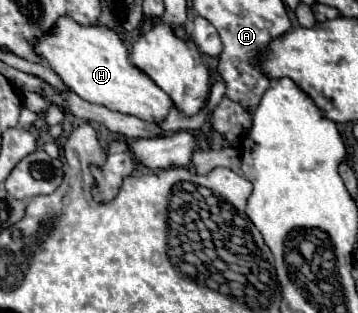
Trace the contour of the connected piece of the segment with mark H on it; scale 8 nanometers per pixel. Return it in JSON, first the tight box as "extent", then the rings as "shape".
{"extent":[35,17,173,123],"shape":[[[59,17],[59,21],[35,41],[35,53],[47,61],[47,65],[73,93],[89,103],[135,115],[149,123],[159,123],[173,107],[169,95],[129,63],[127,49],[113,29],[99,25],[79,25],[71,17]]]}

